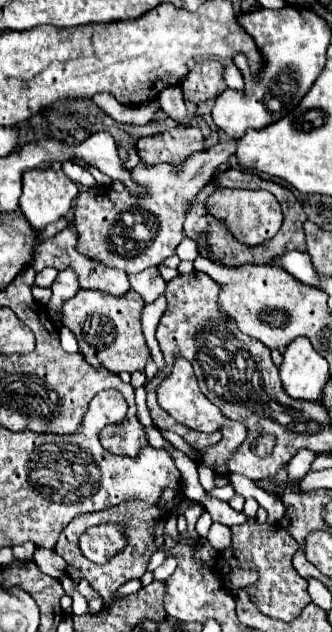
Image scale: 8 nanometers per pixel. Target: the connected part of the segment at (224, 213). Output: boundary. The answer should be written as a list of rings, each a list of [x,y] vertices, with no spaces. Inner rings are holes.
[[[217,189],[209,199],[207,199],[209,213],[213,213],[217,219],[227,221],[231,233],[247,243],[247,245],[259,245],[265,239],[271,239],[281,223],[283,223],[283,213],[275,197],[267,191],[247,191],[247,189]]]

